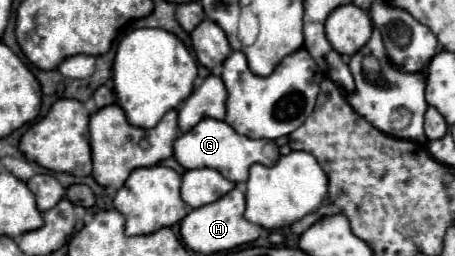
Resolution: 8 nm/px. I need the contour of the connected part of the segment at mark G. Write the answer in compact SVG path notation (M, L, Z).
M204 118L174 142L174 158L184 168L214 168L222 176L238 184L248 180L248 170L252 164L274 166L280 158L280 152L274 140L252 140L234 132L234 128L230 128L224 120Z

